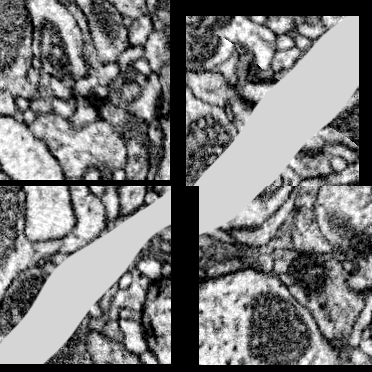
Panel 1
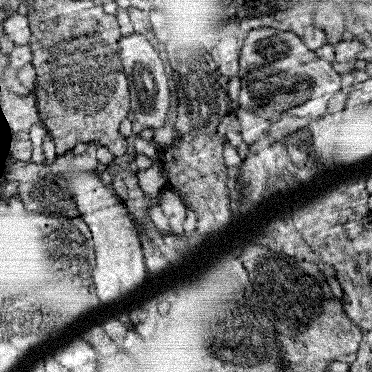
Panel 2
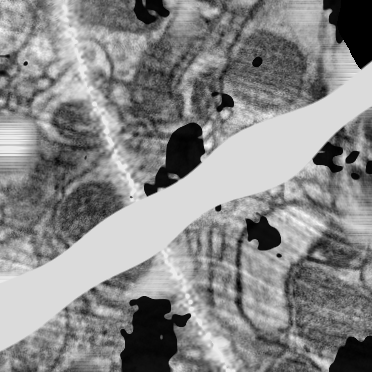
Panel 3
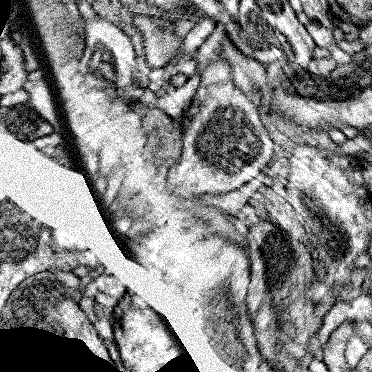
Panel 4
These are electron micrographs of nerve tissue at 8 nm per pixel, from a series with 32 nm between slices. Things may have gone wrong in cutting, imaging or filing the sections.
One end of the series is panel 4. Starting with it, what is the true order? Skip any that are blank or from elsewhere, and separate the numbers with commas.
4, 1, 3, 2

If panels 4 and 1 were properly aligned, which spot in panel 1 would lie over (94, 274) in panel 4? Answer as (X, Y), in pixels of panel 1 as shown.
(112, 294)

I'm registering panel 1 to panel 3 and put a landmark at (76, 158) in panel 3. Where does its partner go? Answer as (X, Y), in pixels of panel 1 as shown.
(208, 82)

